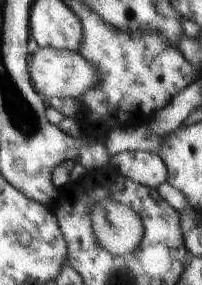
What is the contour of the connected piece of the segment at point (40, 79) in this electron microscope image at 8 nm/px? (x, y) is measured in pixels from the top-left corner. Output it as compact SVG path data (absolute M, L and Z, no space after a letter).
M40 48L32 53L28 61L29 76L34 89L45 99L75 99L99 84L99 74L78 52Z

